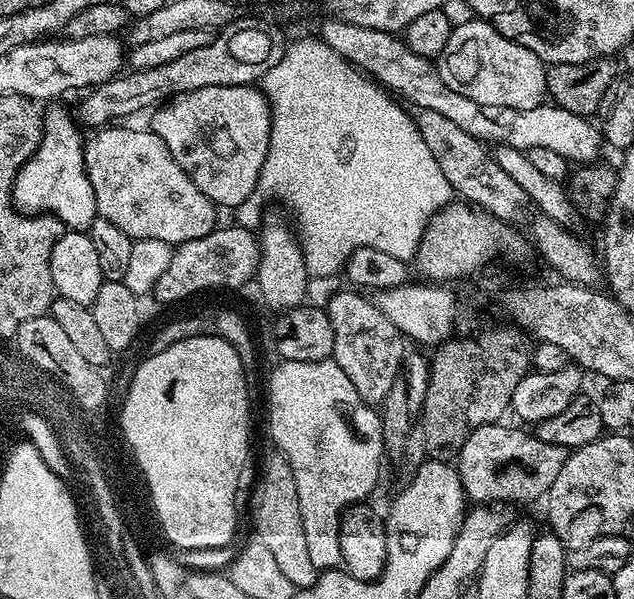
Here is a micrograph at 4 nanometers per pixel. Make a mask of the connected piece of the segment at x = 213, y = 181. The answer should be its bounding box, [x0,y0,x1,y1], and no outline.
[151,85,272,207]

